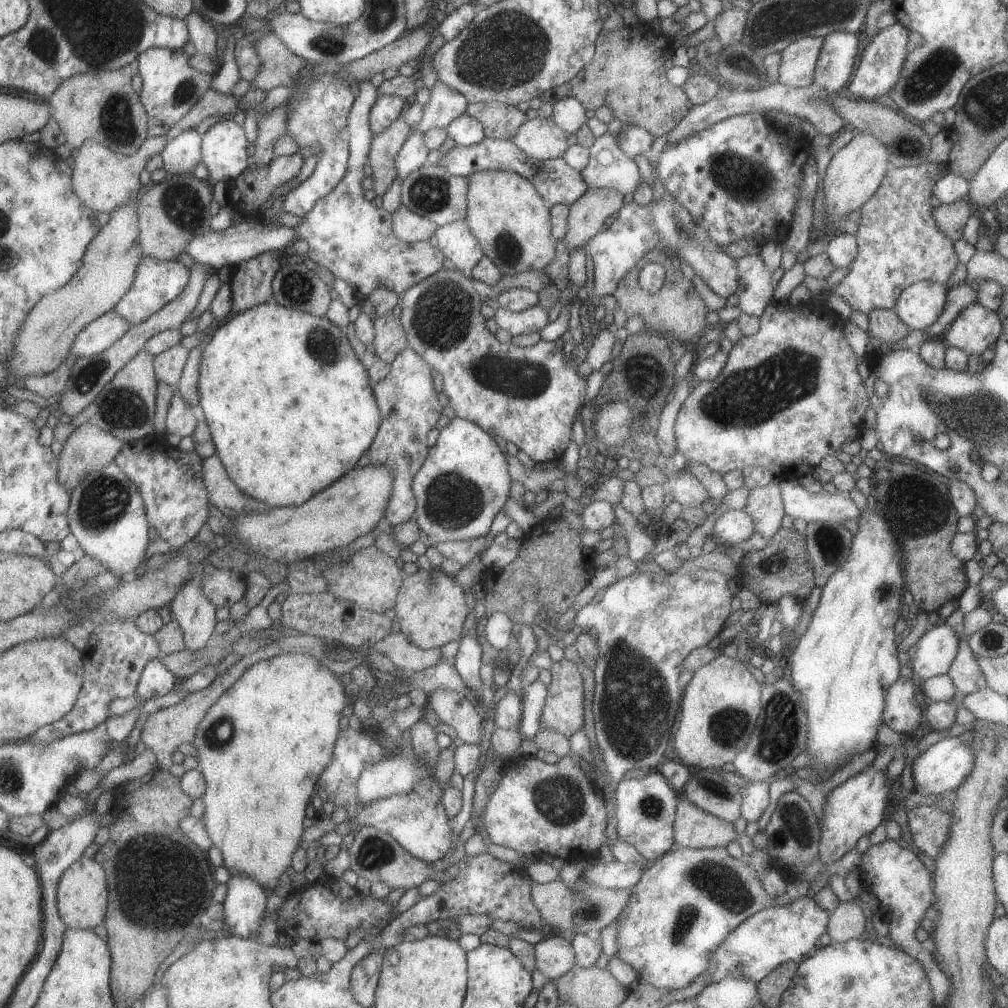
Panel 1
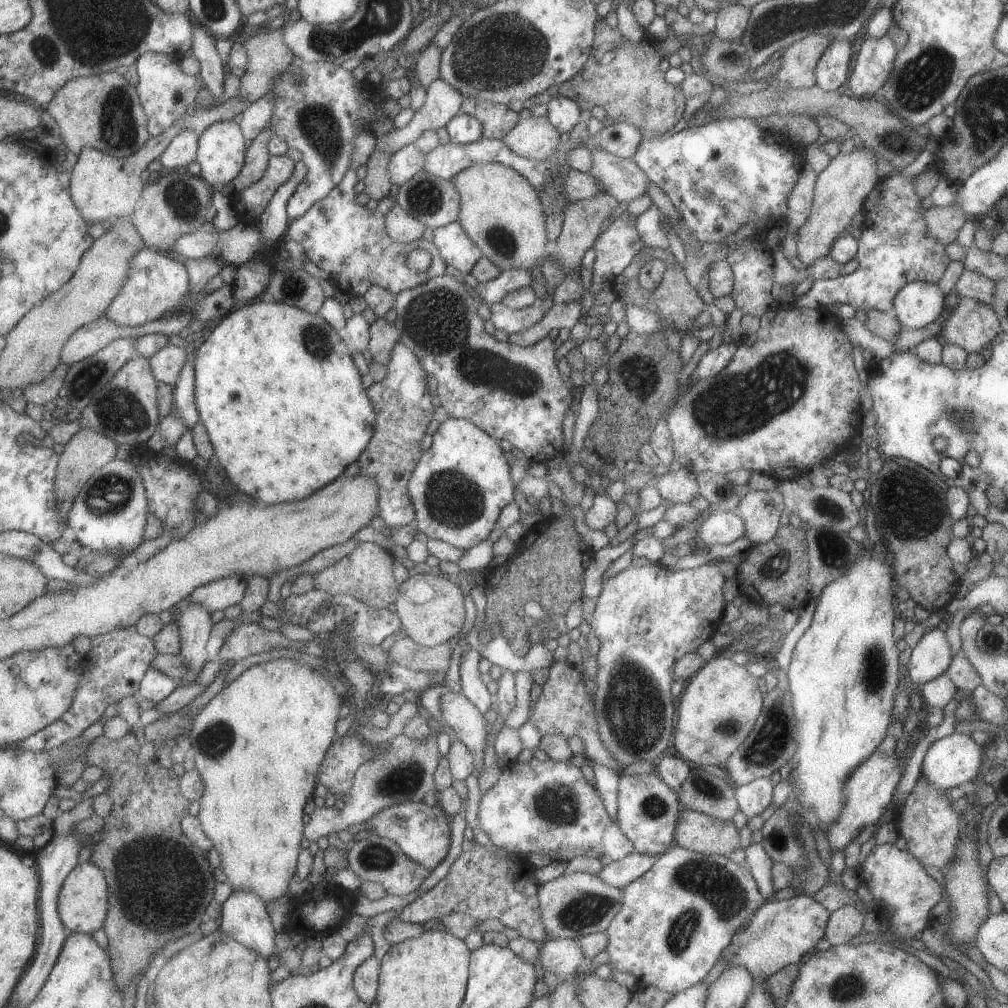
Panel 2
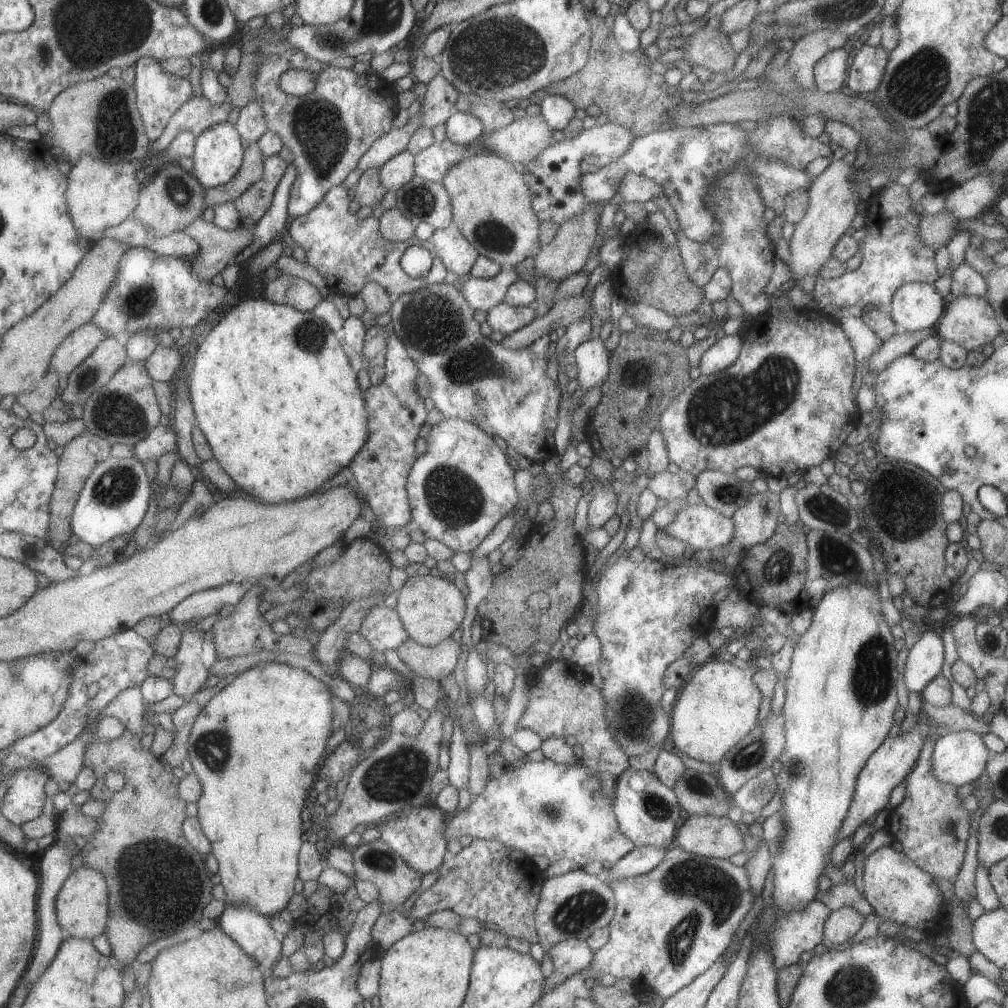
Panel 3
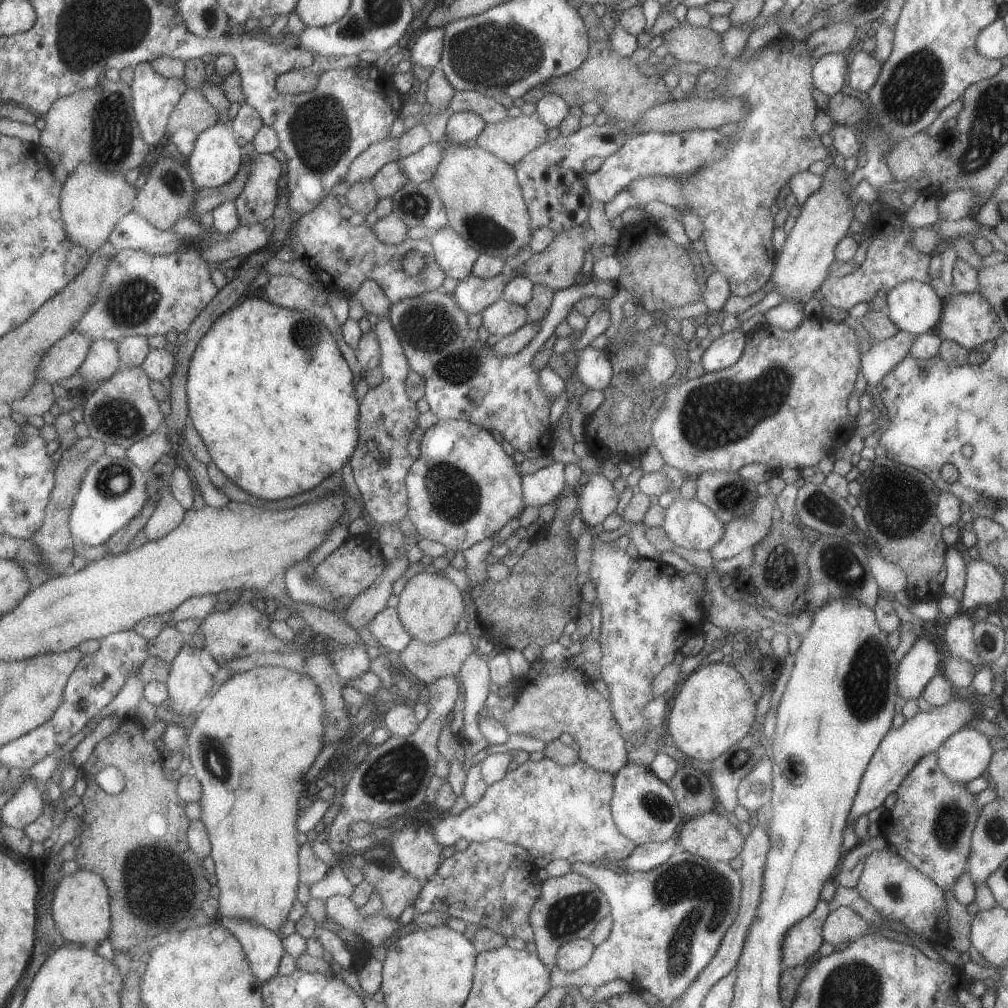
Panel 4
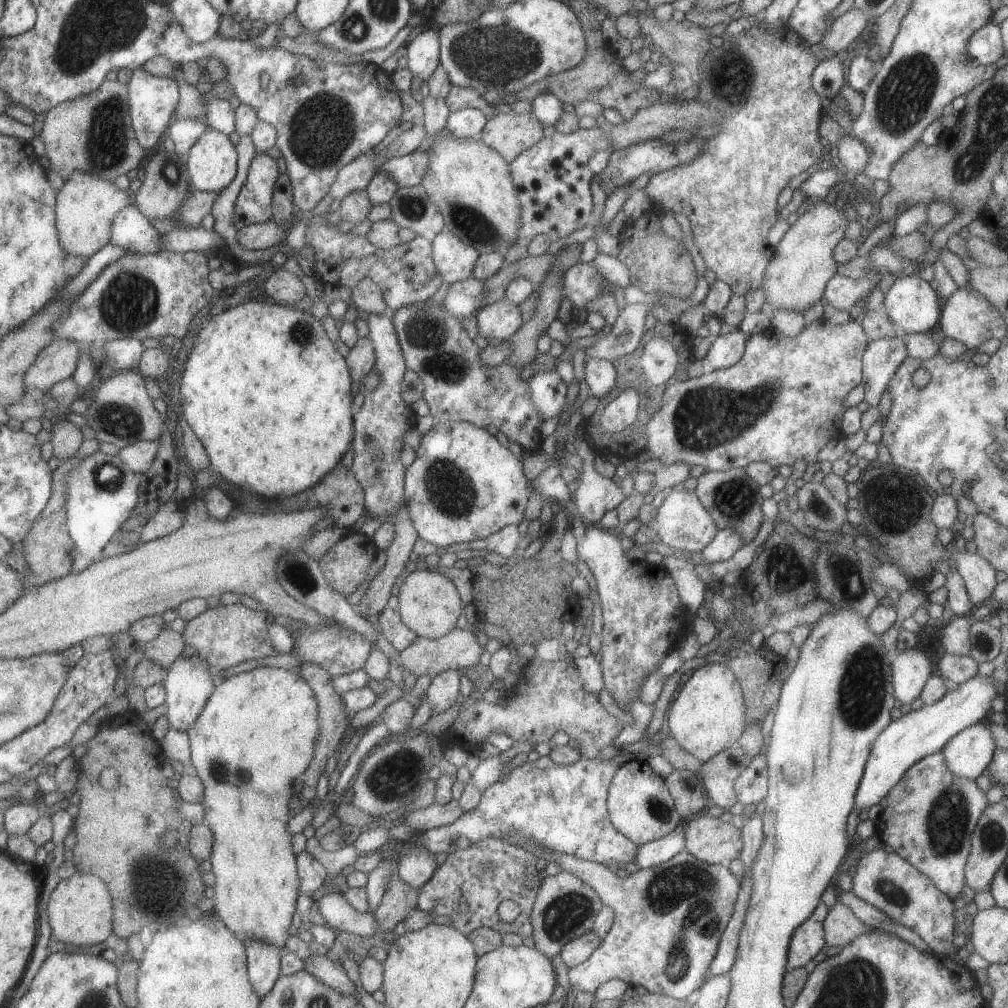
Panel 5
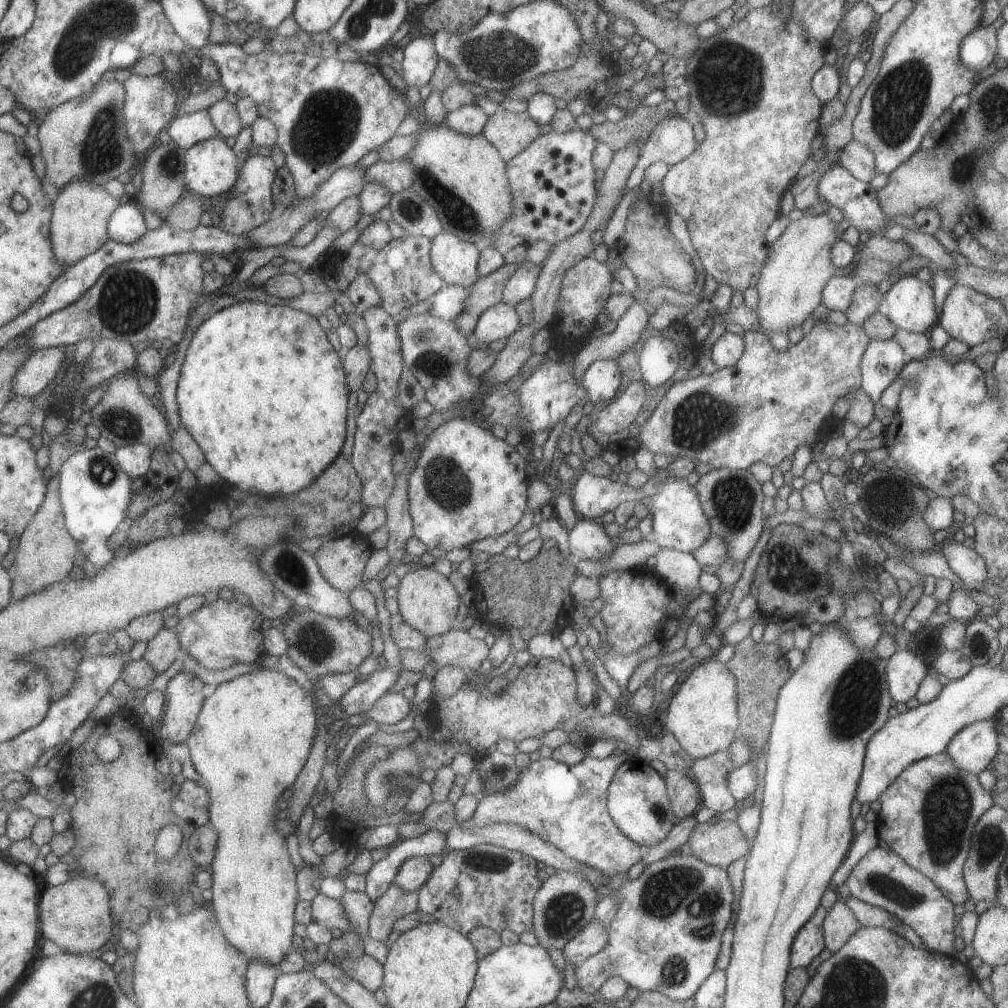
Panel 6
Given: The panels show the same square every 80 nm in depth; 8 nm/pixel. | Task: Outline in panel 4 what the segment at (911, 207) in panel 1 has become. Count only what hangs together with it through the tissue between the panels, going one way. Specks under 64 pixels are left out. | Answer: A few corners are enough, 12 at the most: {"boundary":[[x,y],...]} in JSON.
{"boundary":[[879,205],[865,258],[815,296],[848,311],[906,280],[929,283],[930,255]]}

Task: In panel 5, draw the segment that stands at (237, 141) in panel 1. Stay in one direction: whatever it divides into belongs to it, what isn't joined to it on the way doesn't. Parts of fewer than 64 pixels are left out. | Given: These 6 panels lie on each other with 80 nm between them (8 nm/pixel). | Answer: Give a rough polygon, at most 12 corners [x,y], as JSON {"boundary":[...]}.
{"boundary":[[207,129],[185,157],[192,190],[236,175],[228,135]]}

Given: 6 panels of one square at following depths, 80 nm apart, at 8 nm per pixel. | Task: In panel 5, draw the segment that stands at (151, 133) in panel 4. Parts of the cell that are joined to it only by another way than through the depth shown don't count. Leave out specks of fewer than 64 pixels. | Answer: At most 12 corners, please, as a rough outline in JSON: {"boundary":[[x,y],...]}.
{"boundary":[[132,70],[131,126],[140,147],[159,146],[173,120],[178,84]]}

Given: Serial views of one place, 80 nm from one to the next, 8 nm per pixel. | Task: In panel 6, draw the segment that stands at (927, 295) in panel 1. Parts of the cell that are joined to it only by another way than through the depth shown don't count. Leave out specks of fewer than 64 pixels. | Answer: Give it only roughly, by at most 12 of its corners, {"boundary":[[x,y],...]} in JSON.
{"boundary":[[914,273],[882,298],[897,329],[928,334],[937,325],[932,288]]}

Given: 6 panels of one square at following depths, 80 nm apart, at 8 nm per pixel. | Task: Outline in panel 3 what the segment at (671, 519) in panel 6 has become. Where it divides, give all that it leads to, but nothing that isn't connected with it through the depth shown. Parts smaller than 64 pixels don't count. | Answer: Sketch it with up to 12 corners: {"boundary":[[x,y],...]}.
{"boundary":[[705,504],[677,512],[663,532],[688,552],[726,546],[734,522]]}

